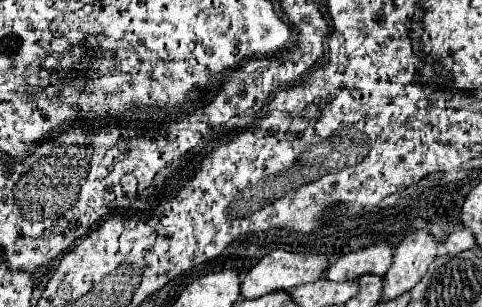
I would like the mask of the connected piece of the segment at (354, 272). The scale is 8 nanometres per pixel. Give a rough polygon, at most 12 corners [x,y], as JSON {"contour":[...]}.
{"contour":[[381,241],[343,255],[325,271],[331,281],[383,277],[393,249]]}

